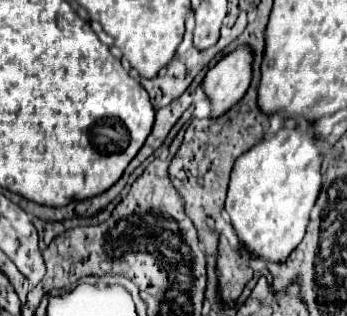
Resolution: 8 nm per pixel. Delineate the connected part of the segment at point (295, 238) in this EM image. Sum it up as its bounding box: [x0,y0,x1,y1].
[225,127,321,263]

